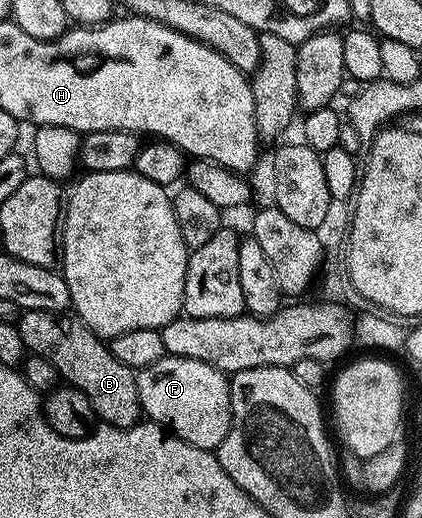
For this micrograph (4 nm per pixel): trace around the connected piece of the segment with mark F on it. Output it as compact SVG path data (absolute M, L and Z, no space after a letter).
M166 355L156 365L148 365L137 372L138 392L143 416L149 422L166 428L170 434L180 437L188 445L196 445L196 449L217 452L218 447L228 437L230 428L230 380L212 365L204 365L204 361L192 361L188 357Z

